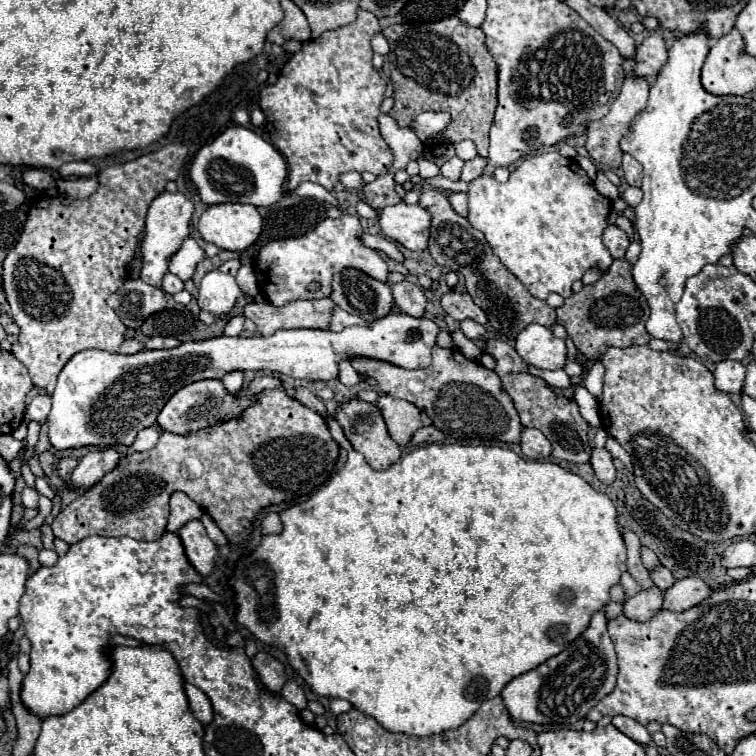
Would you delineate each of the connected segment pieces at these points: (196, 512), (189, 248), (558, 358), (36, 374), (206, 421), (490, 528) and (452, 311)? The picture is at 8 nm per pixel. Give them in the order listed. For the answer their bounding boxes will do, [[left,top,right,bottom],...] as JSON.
[[168,492,202,532],[168,238,204,280],[516,324,568,370],[4,144,188,390],[158,376,280,434],[230,444,626,736],[442,292,486,324]]

